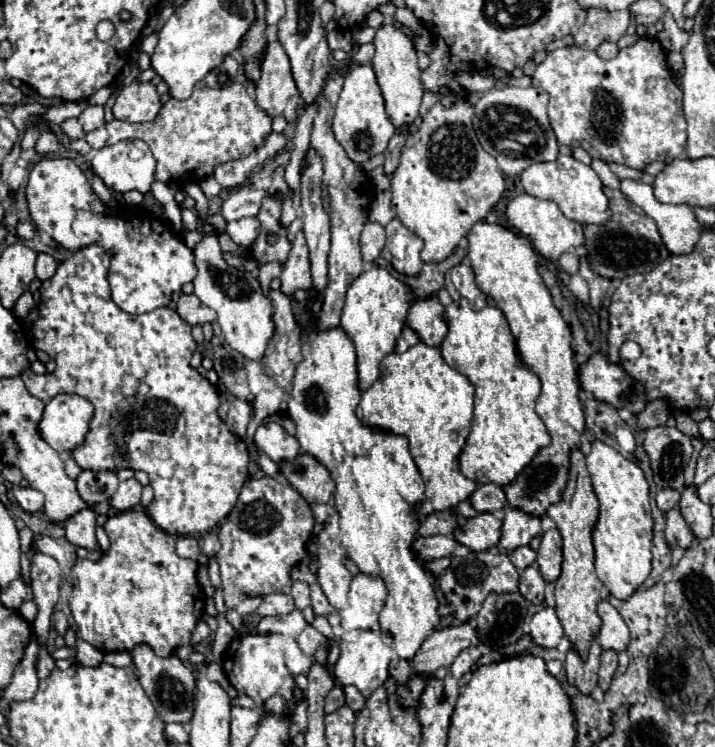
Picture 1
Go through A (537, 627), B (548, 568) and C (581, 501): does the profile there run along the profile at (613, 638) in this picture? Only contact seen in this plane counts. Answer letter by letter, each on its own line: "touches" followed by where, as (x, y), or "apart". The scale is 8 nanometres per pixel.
A: apart
B: apart
C: touches (599, 617)

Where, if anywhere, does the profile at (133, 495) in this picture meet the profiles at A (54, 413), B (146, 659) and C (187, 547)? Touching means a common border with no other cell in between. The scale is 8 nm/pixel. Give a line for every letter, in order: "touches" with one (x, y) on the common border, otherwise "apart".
A: apart
B: apart
C: apart

